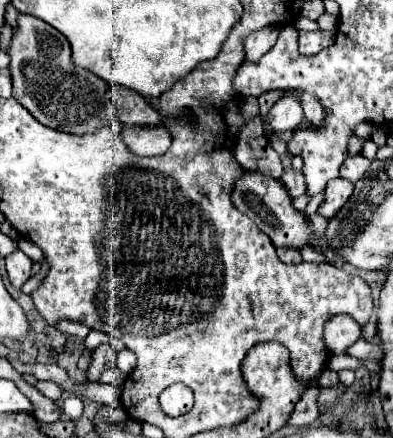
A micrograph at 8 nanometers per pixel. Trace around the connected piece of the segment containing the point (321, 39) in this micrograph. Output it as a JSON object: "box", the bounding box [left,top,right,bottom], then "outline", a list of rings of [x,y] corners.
{"box":[299,31,333,55],"outline":[[[301,31],[299,51],[303,55],[315,55],[333,43],[333,35],[331,31]]]}

